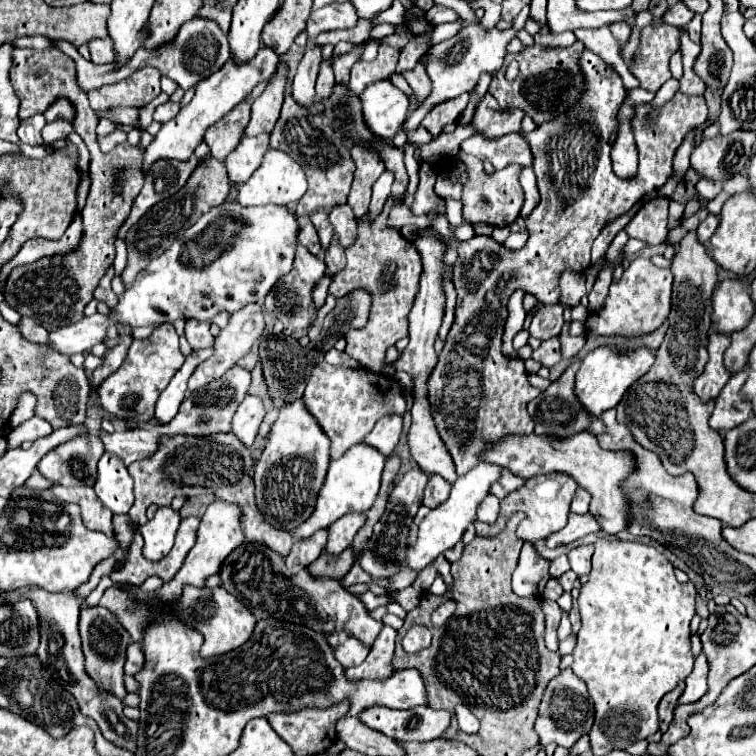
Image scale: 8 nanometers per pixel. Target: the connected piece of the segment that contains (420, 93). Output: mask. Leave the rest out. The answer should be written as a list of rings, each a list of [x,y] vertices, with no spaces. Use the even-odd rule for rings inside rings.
[[[423,58],[417,62],[417,66],[413,70],[405,70],[403,76],[415,92],[415,100],[410,100],[407,113],[407,118],[409,118],[410,114],[414,112],[414,103],[422,103],[427,98],[427,94],[431,92],[431,78],[427,78],[427,68],[423,66]]]

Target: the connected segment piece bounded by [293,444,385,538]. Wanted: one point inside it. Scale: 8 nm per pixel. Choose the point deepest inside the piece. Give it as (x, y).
(352, 483)

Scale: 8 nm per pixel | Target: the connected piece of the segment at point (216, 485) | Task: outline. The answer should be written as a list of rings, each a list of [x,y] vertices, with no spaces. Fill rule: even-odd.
[[[231,432],[209,434],[207,438],[191,438],[187,434],[175,434],[175,438],[159,438],[159,450],[155,450],[151,458],[127,466],[129,474],[135,480],[135,504],[129,510],[129,516],[135,524],[141,526],[147,522],[145,510],[149,508],[149,504],[169,506],[175,496],[193,496],[197,492],[215,494],[243,508],[245,542],[259,542],[279,552],[281,556],[287,556],[293,546],[293,536],[271,526],[255,506],[255,484],[251,474],[253,464],[255,462],[251,450],[243,446],[243,442],[239,442]]]

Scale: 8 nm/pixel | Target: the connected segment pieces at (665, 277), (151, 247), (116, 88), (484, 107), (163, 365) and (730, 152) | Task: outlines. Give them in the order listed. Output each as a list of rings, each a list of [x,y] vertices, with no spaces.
[[[635,258],[625,268],[619,282],[613,282],[605,306],[599,312],[591,312],[585,326],[591,334],[623,334],[635,336],[659,328],[671,310],[673,274],[669,268],[657,268],[647,258]]]
[[[207,156],[199,168],[193,170],[191,178],[187,180],[187,184],[183,186],[183,190],[179,190],[175,196],[171,196],[169,200],[161,200],[159,204],[153,206],[153,210],[149,210],[125,236],[127,248],[129,248],[129,260],[127,260],[127,268],[123,270],[123,282],[125,286],[131,286],[135,276],[147,266],[147,262],[159,254],[163,254],[171,242],[175,238],[181,238],[185,228],[193,226],[203,214],[207,214],[213,206],[219,206],[225,202],[227,194],[229,194],[231,182],[227,182],[227,170],[223,170],[223,162],[219,162],[217,158]]]
[[[153,67],[138,70],[119,84],[109,84],[89,92],[89,102],[95,112],[103,112],[117,106],[143,108],[159,94],[159,70]]]
[[[485,94],[473,116],[471,128],[485,138],[501,138],[503,134],[521,132],[523,116],[523,110],[503,110],[491,94]]]
[[[159,324],[149,338],[135,340],[129,346],[127,358],[123,360],[121,368],[115,374],[111,374],[111,378],[107,378],[103,386],[99,386],[97,394],[103,410],[111,416],[135,418],[137,424],[151,420],[155,414],[155,402],[159,394],[167,388],[169,380],[179,370],[183,360],[185,356],[179,350],[179,336],[175,332],[175,326]]]
[[[751,130],[701,140],[701,144],[691,154],[691,166],[701,178],[725,182],[747,166],[747,160],[753,152],[753,144],[755,132]]]

